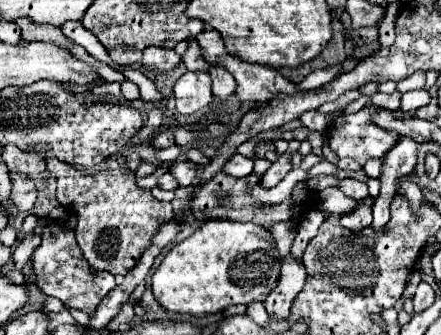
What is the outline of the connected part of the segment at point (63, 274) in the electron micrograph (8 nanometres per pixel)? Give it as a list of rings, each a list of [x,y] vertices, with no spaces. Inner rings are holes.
[[[48,221],[44,225],[42,243],[32,253],[32,267],[36,273],[36,285],[42,289],[44,295],[58,297],[66,307],[80,309],[88,315],[94,311],[100,299],[116,285],[112,273],[108,271],[92,273],[88,269],[88,263],[82,257],[82,251],[78,251],[74,231],[64,227],[60,221]]]

